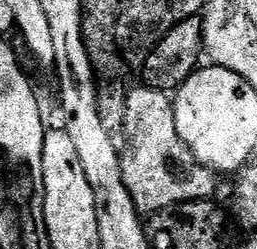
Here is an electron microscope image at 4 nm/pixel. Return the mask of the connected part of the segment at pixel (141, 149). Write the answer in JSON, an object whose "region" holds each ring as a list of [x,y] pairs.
{"region":[[[146,84],[129,89],[126,100],[126,148],[122,152],[122,184],[134,200],[141,215],[151,216],[162,208],[177,206],[203,198],[211,199],[216,190],[217,175],[207,166],[200,165],[178,136],[178,124],[174,124],[173,99],[163,90],[155,90]]]}

